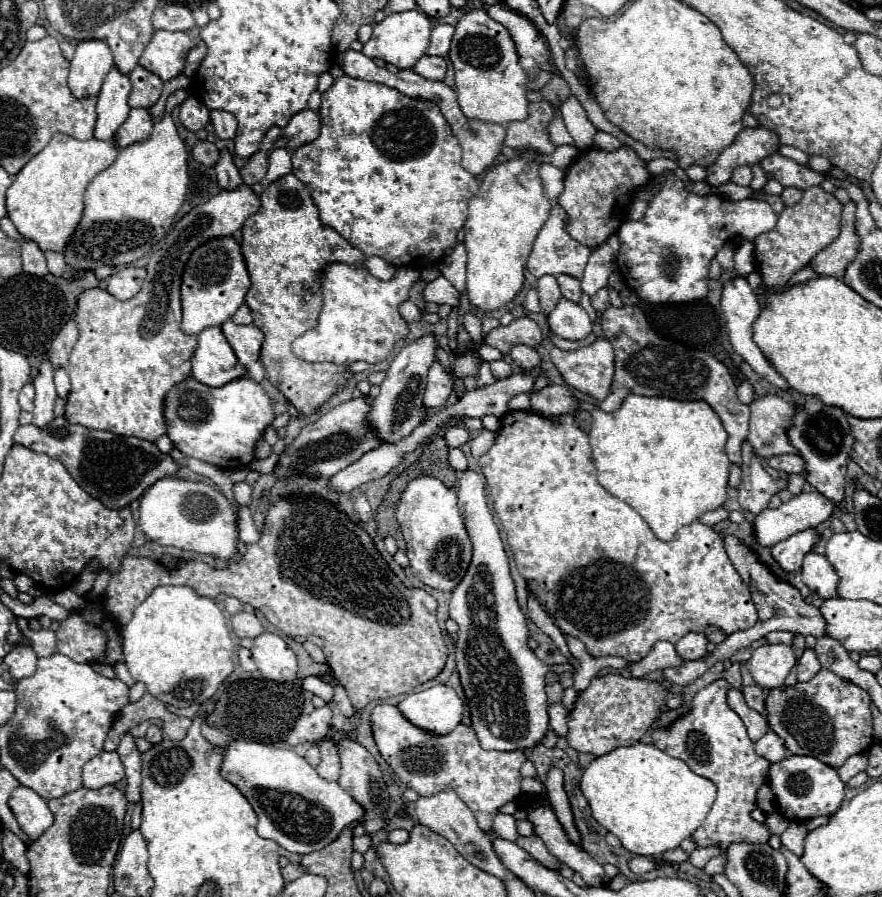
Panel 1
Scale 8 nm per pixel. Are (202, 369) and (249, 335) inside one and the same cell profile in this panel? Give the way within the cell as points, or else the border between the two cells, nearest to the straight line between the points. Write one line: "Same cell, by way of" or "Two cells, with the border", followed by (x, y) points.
Two cells, with the border (221, 327), (227, 342), (229, 342), (235, 356), (237, 356), (239, 364), (245, 368), (247, 377)

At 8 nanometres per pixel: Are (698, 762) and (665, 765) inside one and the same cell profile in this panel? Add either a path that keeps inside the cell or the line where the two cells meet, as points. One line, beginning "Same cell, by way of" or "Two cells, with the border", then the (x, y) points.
Two cells, with the border (652, 743), (659, 750), (663, 750), (663, 752), (667, 752), (667, 754), (686, 762), (687, 766), (695, 774), (709, 778), (709, 780), (716, 784)

